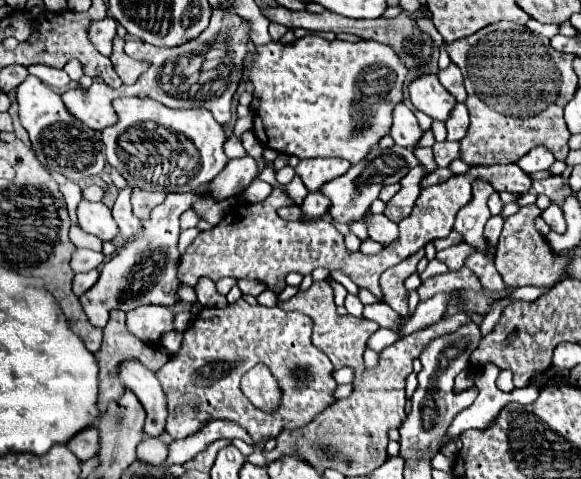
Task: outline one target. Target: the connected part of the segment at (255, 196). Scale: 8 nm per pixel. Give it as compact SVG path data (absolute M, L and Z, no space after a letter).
M255 178L251 184L249 184L249 188L245 188L245 192L241 194L247 202L251 202L251 204L255 204L255 202L261 202L261 200L265 200L269 194L271 194L271 186L267 184L267 182L261 182L259 178Z

